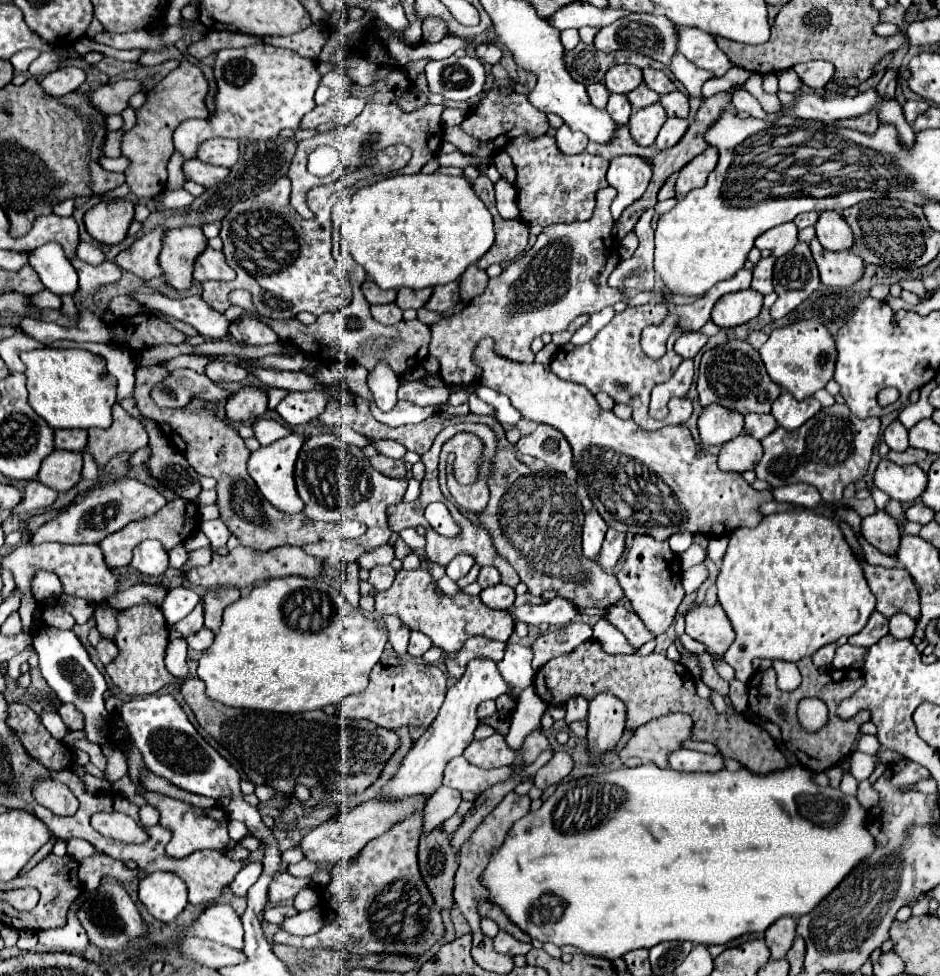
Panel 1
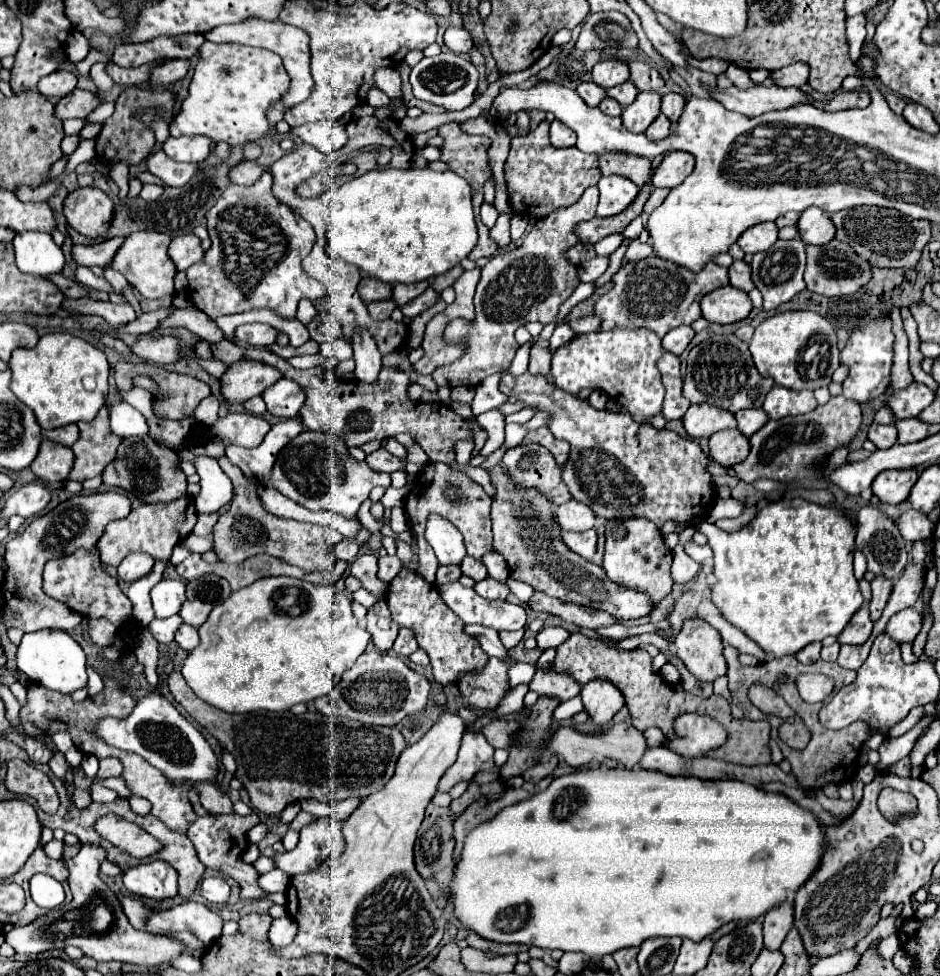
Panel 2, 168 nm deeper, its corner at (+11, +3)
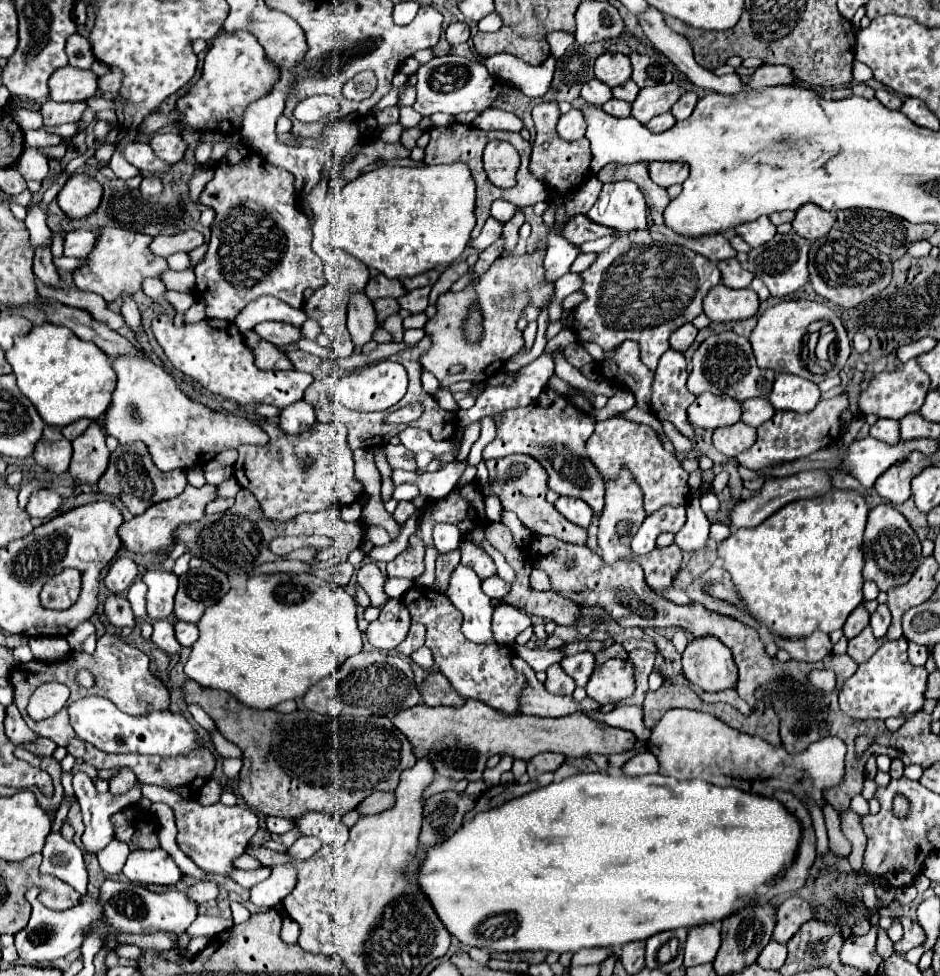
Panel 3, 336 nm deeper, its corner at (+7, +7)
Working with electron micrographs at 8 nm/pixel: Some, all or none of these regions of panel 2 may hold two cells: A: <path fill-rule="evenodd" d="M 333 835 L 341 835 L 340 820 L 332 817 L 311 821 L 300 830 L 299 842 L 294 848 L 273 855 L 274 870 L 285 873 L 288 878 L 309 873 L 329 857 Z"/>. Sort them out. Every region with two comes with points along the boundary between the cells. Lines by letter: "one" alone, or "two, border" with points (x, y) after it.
A: one

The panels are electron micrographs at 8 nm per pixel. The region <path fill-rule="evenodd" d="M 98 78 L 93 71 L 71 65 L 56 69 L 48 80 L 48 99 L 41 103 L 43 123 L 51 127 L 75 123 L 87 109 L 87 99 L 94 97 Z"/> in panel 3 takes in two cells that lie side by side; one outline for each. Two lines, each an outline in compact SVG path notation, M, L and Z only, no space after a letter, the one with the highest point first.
M68 64L51 74L48 98L58 102L87 101L94 97L97 88L96 73Z
M48 98L41 103L40 115L45 125L54 127L63 123L78 122L85 109L87 109L85 101L58 102Z

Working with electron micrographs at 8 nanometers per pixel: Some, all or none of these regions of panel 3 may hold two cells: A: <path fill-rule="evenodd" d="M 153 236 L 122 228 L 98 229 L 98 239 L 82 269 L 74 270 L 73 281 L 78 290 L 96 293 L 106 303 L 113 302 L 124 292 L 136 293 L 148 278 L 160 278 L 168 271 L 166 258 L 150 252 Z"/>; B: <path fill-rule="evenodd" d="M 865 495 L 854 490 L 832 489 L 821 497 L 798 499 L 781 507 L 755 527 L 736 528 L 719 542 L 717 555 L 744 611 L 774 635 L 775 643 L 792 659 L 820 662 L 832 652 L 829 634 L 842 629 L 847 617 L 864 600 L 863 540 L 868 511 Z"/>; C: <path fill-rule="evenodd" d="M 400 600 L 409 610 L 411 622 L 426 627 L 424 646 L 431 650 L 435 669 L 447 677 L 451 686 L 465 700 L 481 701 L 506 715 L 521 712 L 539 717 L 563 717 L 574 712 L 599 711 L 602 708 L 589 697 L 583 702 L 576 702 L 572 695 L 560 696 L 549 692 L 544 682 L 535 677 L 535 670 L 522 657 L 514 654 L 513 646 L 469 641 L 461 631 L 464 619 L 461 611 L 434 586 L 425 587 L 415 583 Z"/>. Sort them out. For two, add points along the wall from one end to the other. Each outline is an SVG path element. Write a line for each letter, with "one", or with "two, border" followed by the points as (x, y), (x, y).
A: one
B: two, border (828, 634), (815, 631), (809, 636), (802, 638), (774, 636)
C: two, border (514, 654), (510, 664), (525, 680), (523, 689), (519, 693), (518, 711)

